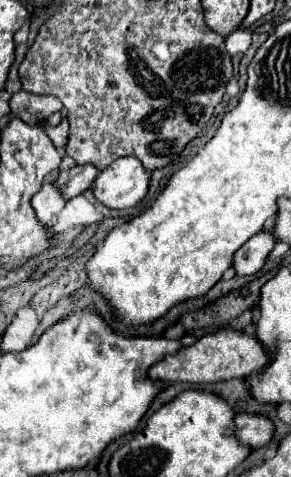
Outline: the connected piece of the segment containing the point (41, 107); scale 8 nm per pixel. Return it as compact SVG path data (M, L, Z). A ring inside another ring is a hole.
M19 92L11 98L11 112L13 116L21 118L27 124L37 124L41 118L47 118L51 112L61 110L63 104L53 96L35 96L27 92Z

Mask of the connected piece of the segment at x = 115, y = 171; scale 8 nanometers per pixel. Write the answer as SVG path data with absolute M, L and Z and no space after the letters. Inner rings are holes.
M135 156L119 158L101 170L95 180L95 198L107 208L123 210L137 206L149 192L151 172Z

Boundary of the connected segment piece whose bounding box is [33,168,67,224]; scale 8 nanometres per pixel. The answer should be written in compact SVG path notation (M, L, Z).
M57 168L53 170L45 182L43 182L43 188L33 196L33 208L35 208L35 214L41 218L41 222L45 224L55 224L57 222L57 214L65 208L67 204L67 198L63 196L63 192L57 188L57 180L59 180L59 174L63 172L63 168Z

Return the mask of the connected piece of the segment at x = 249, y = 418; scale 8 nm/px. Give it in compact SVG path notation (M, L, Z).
M241 412L235 416L235 426L237 426L235 434L239 436L239 440L243 440L243 444L247 444L251 448L267 446L275 434L273 420L263 414Z

